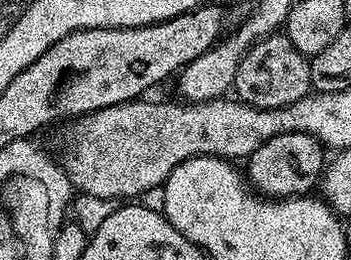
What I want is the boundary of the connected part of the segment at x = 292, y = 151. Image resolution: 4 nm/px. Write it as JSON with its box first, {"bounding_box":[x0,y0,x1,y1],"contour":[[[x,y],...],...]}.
{"bounding_box":[244,133,328,199],"contour":[[[307,133],[276,135],[268,139],[268,143],[256,147],[256,151],[245,162],[244,173],[249,184],[267,199],[305,197],[313,190],[310,189],[313,185],[315,188],[319,184],[328,161],[325,155],[327,156],[323,145],[312,135]]]}

